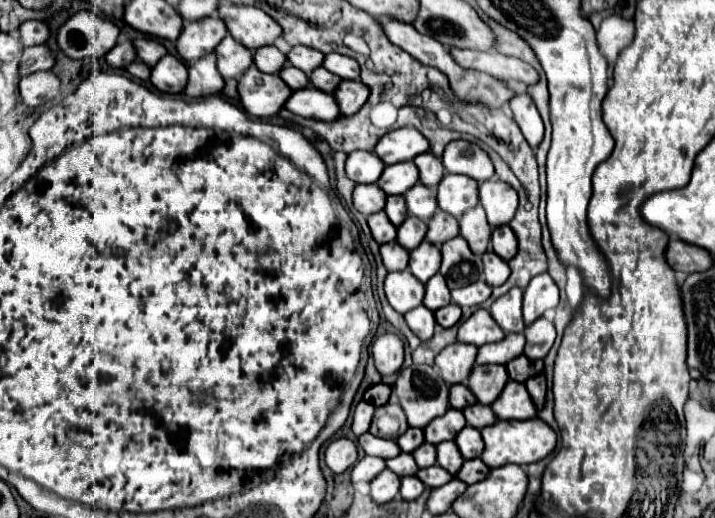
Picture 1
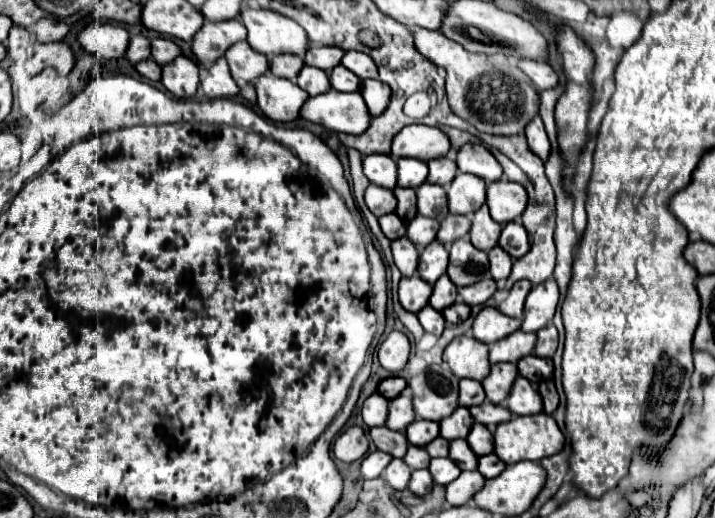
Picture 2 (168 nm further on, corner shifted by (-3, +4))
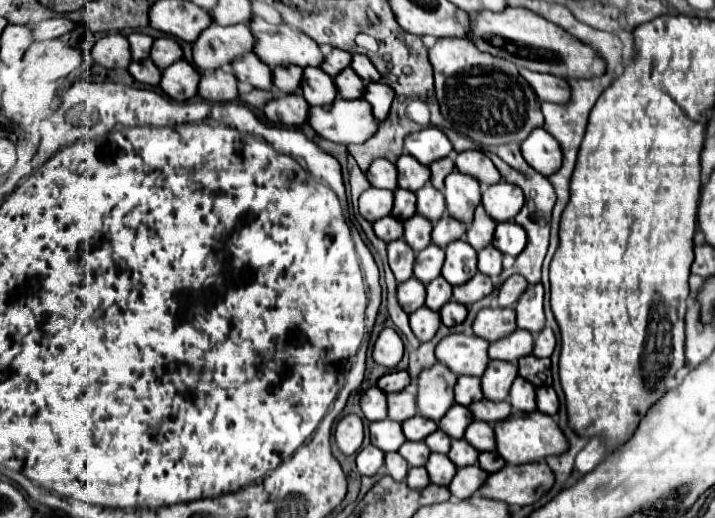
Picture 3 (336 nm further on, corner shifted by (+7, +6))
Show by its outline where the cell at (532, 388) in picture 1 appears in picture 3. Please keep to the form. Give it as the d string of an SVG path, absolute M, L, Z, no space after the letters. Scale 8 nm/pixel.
M538 387L536 389L537 409L542 413L554 415L558 411L558 397L552 387Z

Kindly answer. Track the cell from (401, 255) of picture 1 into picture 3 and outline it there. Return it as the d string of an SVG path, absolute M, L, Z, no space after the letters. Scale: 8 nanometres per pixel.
M402 239L390 241L388 243L388 263L390 263L390 269L392 269L394 277L396 277L396 281L402 283L402 281L412 277L414 251Z

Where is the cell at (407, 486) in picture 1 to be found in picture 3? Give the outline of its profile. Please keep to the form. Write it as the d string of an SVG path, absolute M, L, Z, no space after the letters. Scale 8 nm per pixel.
M412 467L408 469L408 475L406 475L406 485L410 489L424 489L428 485L428 473L424 467Z

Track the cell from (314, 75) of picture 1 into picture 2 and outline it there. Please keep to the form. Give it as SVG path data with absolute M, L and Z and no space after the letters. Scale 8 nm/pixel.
M338 65L338 67L334 67L328 75L330 75L332 89L336 89L336 91L346 91L346 93L360 91L360 83L362 83L362 81L360 81L352 71L348 71L346 67Z

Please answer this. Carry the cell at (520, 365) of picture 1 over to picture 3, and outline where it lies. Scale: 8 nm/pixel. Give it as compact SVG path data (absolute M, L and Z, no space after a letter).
M526 355L518 361L518 375L530 381L536 387L550 387L552 373L550 373L550 359L540 359L534 355Z

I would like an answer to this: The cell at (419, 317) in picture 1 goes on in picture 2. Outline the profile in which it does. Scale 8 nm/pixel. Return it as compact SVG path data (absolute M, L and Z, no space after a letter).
M426 305L422 311L418 311L418 319L420 319L424 331L434 333L436 337L442 335L442 331L444 331L444 315L440 311Z

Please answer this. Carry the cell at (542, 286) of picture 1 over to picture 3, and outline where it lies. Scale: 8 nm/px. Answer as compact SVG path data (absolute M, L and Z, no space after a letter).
M542 283L526 287L526 291L516 303L516 327L518 329L526 329L532 335L540 333L540 329L544 327L542 299L544 299Z

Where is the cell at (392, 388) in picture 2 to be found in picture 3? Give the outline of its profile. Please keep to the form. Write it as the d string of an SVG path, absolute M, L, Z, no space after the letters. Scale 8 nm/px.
M392 371L392 373L386 373L384 377L380 377L376 385L384 393L396 393L396 391L402 391L408 383L410 383L408 371Z

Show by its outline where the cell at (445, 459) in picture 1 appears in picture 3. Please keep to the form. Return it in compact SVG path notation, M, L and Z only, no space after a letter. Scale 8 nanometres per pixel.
M452 439L452 447L448 453L448 459L456 465L456 467L466 467L476 463L476 449L472 449L472 445L468 445L468 441L464 439Z

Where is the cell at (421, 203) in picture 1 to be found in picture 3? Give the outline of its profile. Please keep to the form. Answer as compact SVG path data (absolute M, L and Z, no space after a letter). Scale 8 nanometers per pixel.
M426 183L422 189L416 191L416 211L418 215L430 219L432 223L436 223L444 209L446 209L446 203L444 203L444 195L432 187L432 183Z

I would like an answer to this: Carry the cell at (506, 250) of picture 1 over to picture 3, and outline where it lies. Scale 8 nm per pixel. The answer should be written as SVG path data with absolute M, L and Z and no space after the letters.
M514 221L498 223L494 233L494 247L500 249L502 253L516 257L526 247L526 231Z

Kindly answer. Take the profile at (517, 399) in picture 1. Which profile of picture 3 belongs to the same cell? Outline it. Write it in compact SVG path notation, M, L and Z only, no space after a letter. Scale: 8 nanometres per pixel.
M516 377L510 387L508 401L510 401L512 409L516 409L516 411L526 411L526 413L534 411L536 409L536 387L530 381Z

